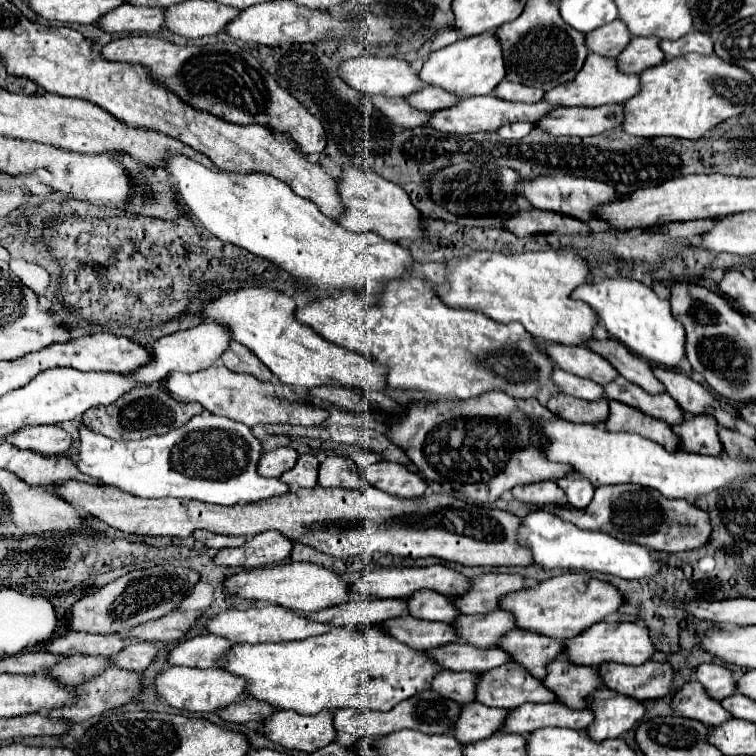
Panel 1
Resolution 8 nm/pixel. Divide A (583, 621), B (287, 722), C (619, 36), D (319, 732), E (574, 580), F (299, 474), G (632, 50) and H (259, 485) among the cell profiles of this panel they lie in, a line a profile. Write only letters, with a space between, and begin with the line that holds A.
A E
B D
C
F
G
H

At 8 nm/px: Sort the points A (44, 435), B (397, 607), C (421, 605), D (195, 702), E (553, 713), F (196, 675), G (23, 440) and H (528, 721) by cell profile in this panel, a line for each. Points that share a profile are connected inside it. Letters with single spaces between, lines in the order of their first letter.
A G
B
C
D F
E H

